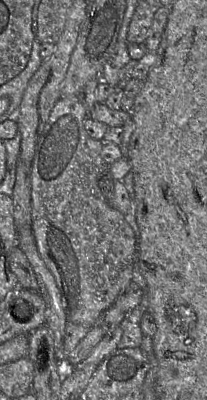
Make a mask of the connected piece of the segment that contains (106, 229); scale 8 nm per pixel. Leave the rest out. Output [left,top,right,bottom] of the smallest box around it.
[31,96,137,328]

